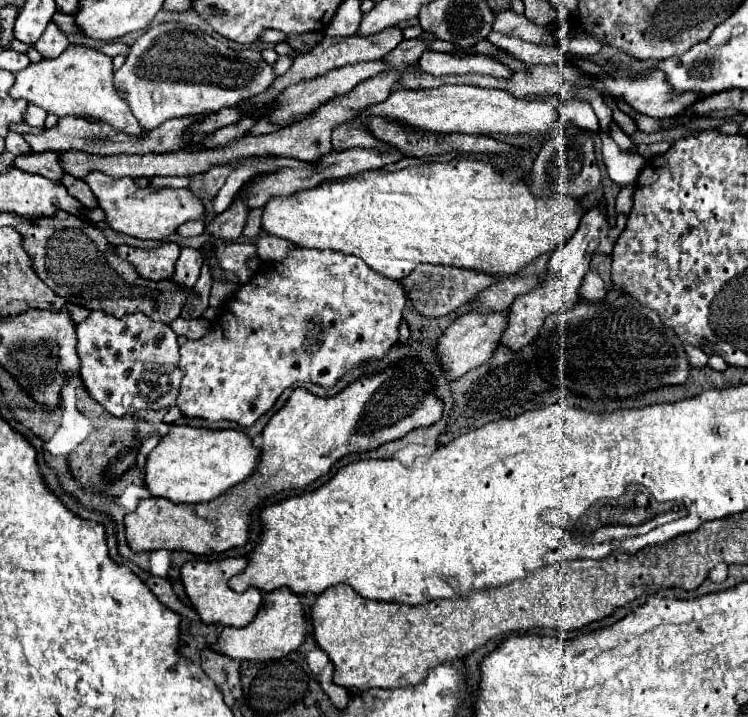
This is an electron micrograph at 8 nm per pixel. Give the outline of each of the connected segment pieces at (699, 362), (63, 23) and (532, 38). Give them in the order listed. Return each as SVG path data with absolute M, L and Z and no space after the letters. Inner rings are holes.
M685 344L683 350L687 350L687 360L691 362L691 366L707 366L707 356L699 348Z
M57 11L52 21L54 21L66 34L80 34L81 31L75 24L74 19L72 15L66 15Z
M503 10L503 12L497 12L495 14L493 32L501 32L505 36L521 38L521 40L533 42L533 44L553 44L555 42L553 24L549 24L545 28L535 26L525 16L515 14L513 10Z

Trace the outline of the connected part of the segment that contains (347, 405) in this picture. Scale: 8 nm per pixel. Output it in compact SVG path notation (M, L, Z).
M407 358L395 366L387 366L381 372L361 376L349 386L345 386L339 394L321 398L311 394L305 388L295 388L285 406L267 422L263 428L263 444L261 444L261 462L257 472L243 484L231 488L223 498L215 498L211 502L203 502L199 506L187 504L171 504L165 498L149 498L143 500L137 512L125 516L127 542L133 552L153 552L153 550L185 550L191 554L211 554L225 552L237 546L245 546L249 542L251 532L251 512L257 510L269 496L285 492L285 490L303 490L311 486L321 476L329 474L331 466L347 454L367 452L385 442L399 440L415 428L433 426L443 416L443 400L437 398L433 376L427 366L419 358Z

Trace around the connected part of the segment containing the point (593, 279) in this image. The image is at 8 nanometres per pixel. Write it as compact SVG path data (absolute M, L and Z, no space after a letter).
M589 270L587 278L583 280L583 288L579 290L579 294L587 300L601 300L605 296L605 284L593 270Z

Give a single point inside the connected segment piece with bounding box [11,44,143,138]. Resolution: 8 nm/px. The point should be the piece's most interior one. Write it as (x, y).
(79, 83)

